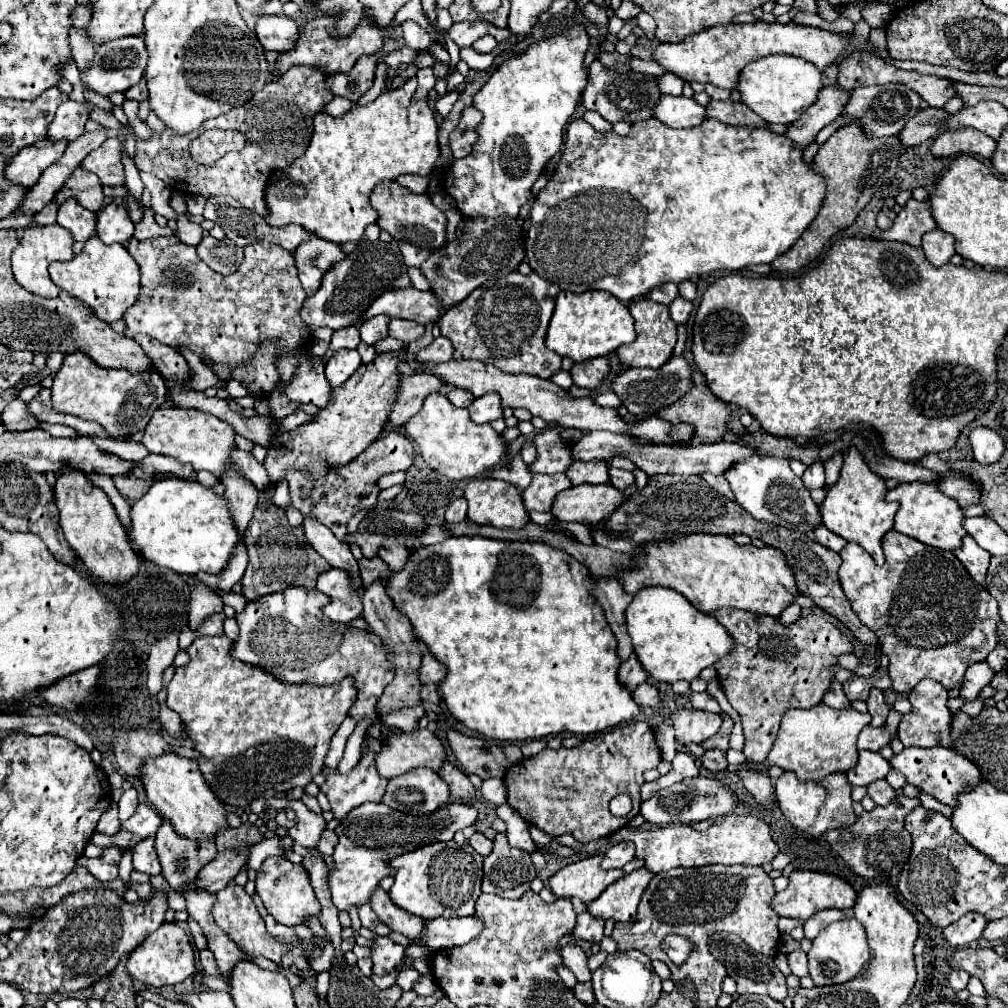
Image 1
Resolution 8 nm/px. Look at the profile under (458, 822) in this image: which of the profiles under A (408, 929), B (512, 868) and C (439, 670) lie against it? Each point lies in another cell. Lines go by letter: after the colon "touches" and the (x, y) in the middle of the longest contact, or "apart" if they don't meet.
A: touches (371, 892)
B: apart
C: apart

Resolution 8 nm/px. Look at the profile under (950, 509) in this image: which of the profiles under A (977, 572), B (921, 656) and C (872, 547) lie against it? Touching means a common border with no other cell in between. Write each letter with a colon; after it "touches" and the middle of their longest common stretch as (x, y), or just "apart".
A: touches (961, 543)
B: touches (921, 541)
C: touches (896, 503)

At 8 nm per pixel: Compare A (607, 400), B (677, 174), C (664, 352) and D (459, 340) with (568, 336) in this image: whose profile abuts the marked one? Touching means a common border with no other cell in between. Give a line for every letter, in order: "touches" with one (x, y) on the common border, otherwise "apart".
A: apart
B: touches (597, 290)
C: touches (634, 328)
D: touches (547, 328)

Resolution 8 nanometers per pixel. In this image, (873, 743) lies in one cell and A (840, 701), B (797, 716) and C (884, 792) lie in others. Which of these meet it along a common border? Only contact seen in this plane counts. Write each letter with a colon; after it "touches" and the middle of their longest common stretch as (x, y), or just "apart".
A: apart
B: touches (858, 736)
C: apart

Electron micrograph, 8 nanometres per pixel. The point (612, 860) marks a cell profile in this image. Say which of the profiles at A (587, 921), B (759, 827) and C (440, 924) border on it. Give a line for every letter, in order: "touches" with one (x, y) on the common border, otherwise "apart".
A: apart
B: touches (627, 840)
C: apart

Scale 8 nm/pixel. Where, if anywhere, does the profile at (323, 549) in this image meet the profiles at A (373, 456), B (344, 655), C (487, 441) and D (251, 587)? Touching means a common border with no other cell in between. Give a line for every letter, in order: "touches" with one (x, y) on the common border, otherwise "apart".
A: touches (326, 527)
B: apart
C: apart
D: touches (304, 534)

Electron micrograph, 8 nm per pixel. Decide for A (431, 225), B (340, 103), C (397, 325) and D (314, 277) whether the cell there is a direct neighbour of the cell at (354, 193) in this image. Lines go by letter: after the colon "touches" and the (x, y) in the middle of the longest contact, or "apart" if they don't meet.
A: touches (371, 195)
B: touches (342, 114)
C: apart
D: touches (328, 240)

